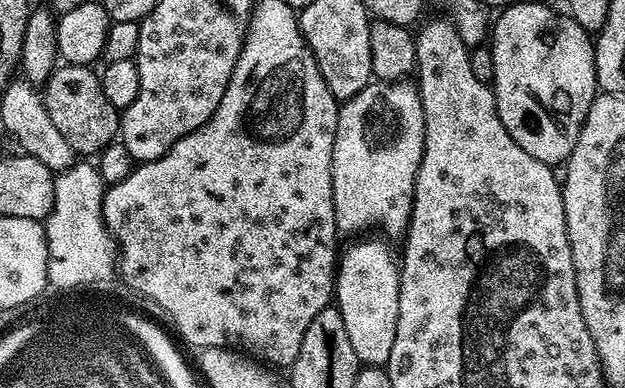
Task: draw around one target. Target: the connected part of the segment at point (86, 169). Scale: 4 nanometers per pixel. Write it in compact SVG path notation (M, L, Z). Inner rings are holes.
M74 162L65 172L59 173L53 179L54 184L54 204L50 210L47 220L43 221L45 230L45 240L48 243L48 283L52 288L80 288L83 284L104 284L111 276L114 276L114 265L118 260L118 249L115 240L108 233L108 228L104 224L104 215L102 214L102 202L104 201L104 193L106 185L103 178L100 177L100 169L92 162Z

